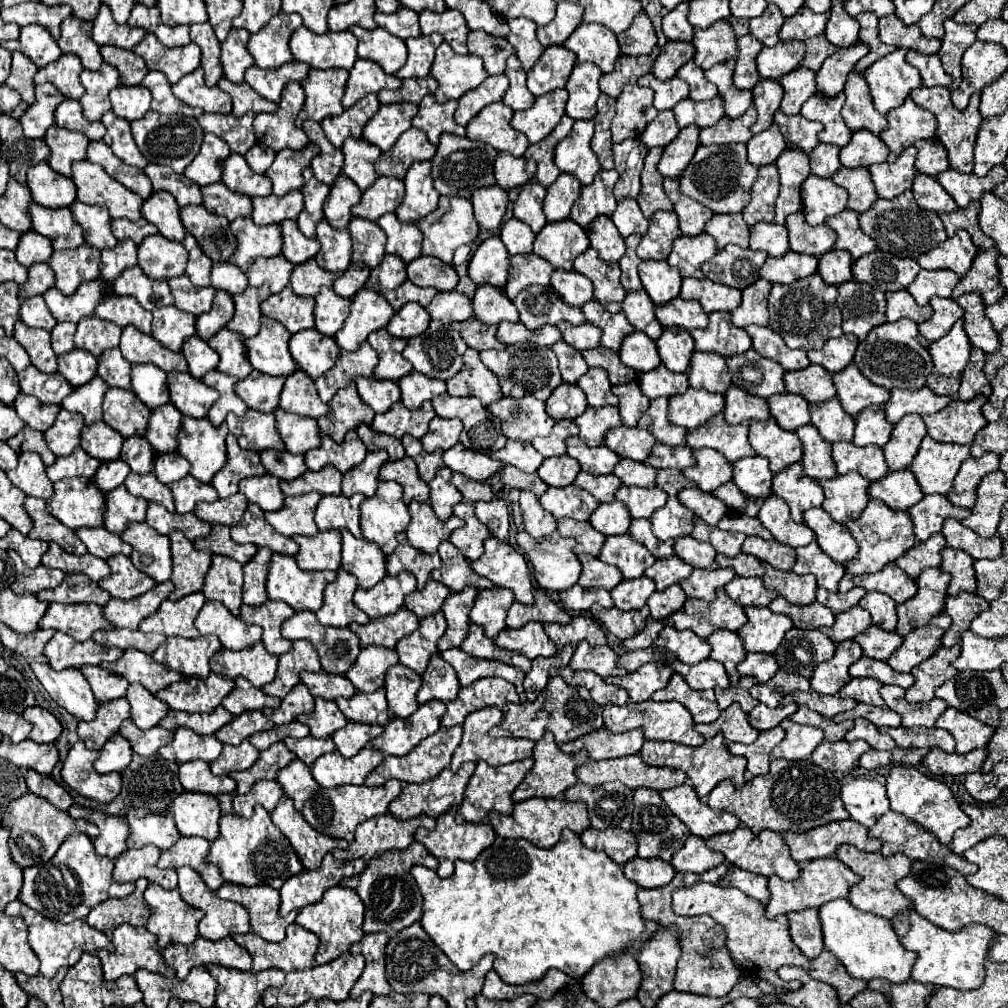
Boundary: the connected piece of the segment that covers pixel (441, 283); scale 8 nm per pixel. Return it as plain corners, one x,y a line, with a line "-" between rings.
421,256
421,258
413,260
411,264
407,264
407,278
415,286
421,286
421,288
433,286
439,292
451,292
451,290
455,290
457,282
459,282
453,266
441,262
439,258
433,258
433,256

